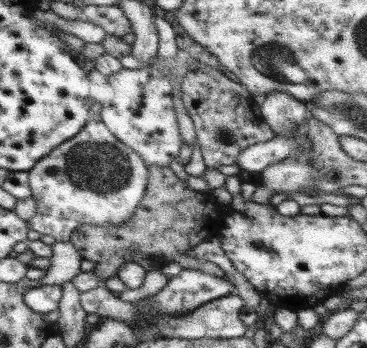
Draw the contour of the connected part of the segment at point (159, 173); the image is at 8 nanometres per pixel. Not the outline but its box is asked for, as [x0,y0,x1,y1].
[69,165,224,282]

